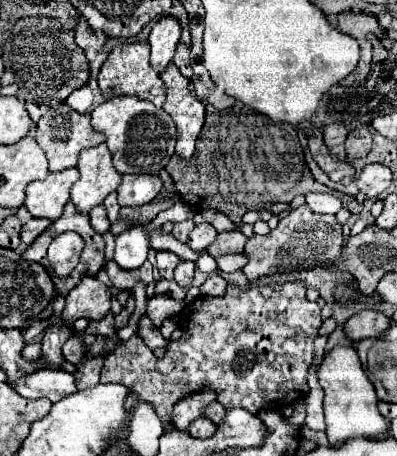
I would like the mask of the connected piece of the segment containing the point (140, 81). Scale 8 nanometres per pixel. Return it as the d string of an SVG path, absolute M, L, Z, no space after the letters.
M147 41L117 45L99 71L99 89L105 99L119 97L119 95L137 95L139 99L151 101L155 107L161 107L165 101L165 85L149 65Z

